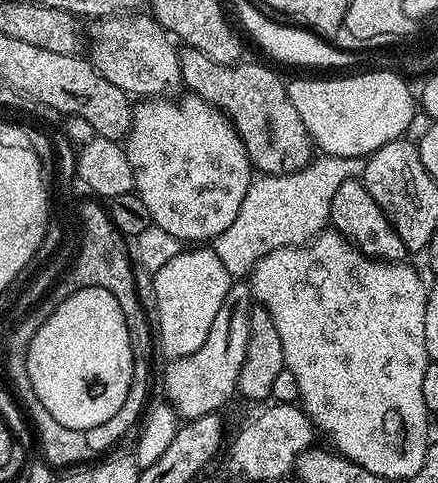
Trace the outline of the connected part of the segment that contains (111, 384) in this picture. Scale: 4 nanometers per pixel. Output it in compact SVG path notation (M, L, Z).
M81 287L65 297L33 333L27 368L37 401L61 425L88 431L109 421L125 405L135 372L131 334L117 297L100 287Z

